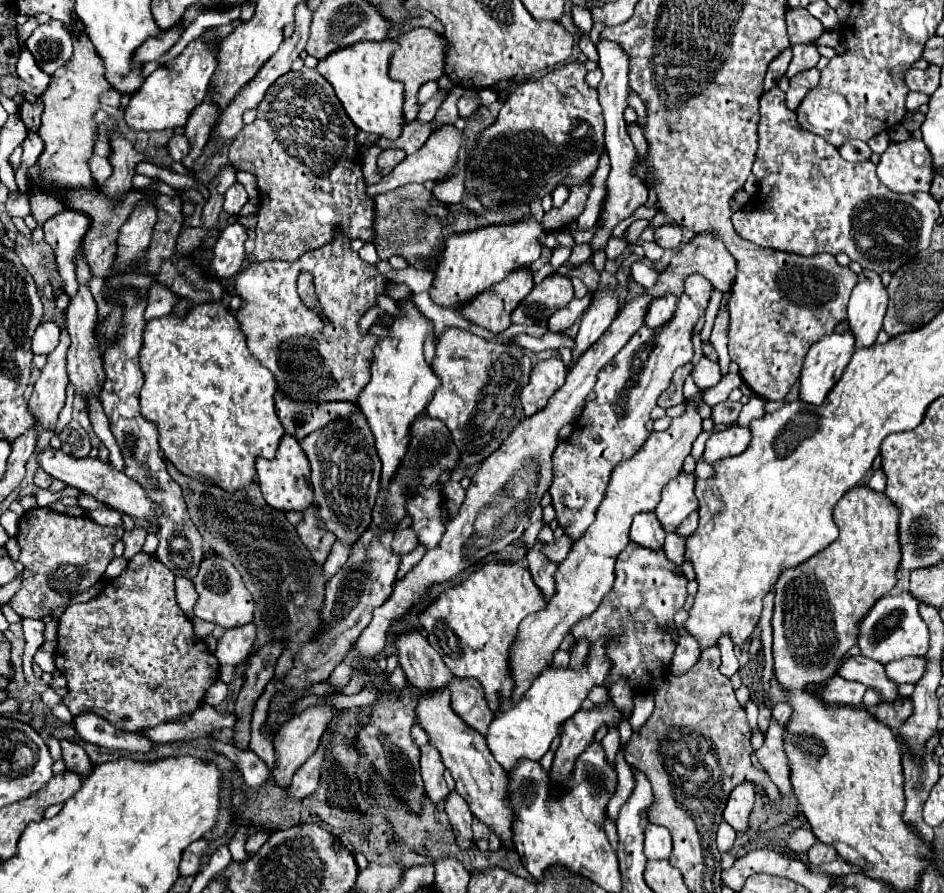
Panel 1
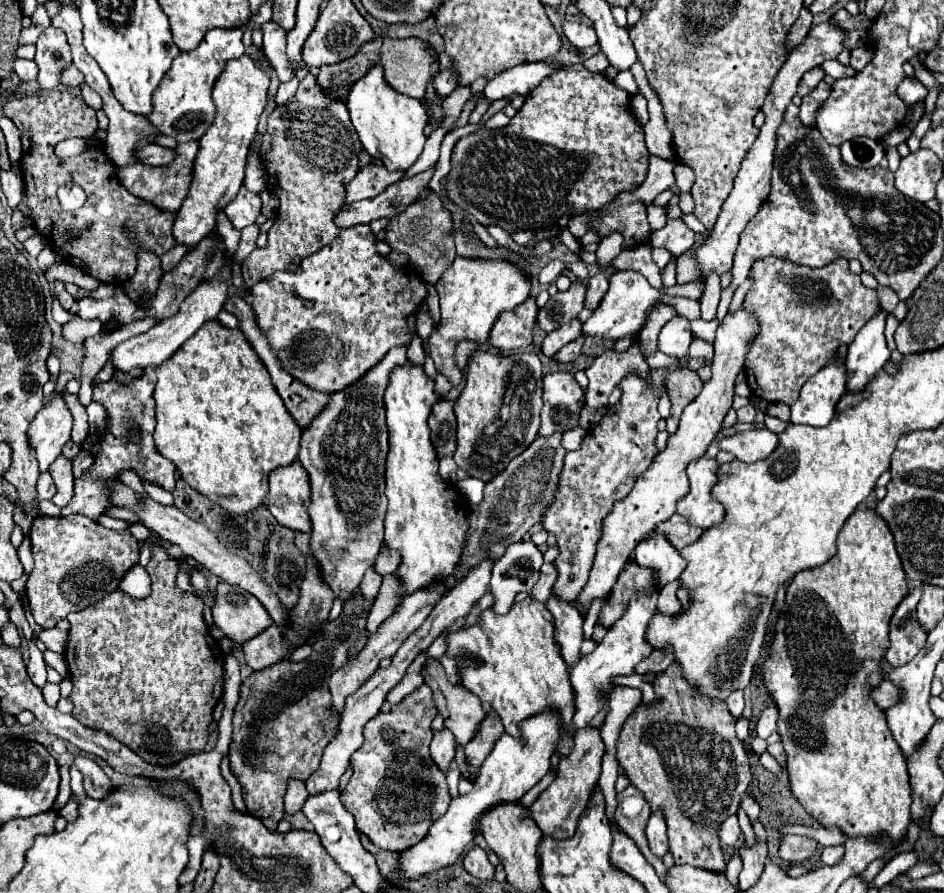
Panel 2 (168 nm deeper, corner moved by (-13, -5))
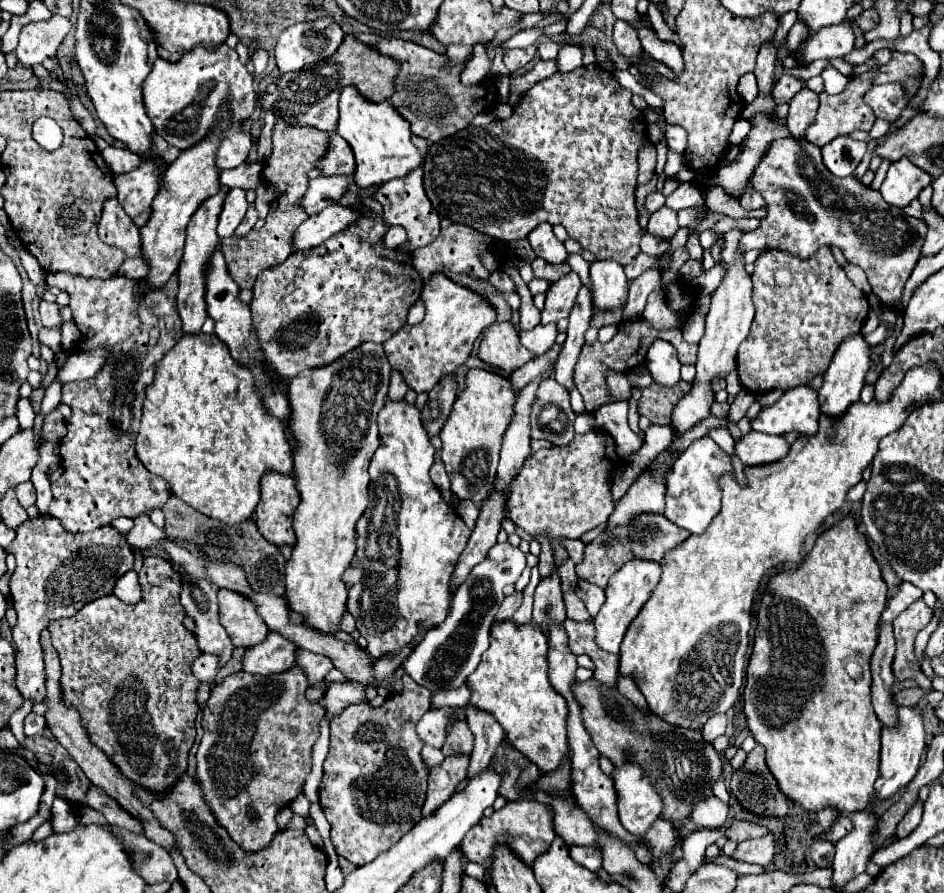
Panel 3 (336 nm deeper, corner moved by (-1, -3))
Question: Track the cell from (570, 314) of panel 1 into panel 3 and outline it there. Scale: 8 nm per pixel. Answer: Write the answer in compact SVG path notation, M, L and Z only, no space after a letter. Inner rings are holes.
M539 324L535 326L533 330L519 330L519 340L521 344L535 352L537 356L545 354L553 344L555 344L555 338L557 338L557 328L555 324Z

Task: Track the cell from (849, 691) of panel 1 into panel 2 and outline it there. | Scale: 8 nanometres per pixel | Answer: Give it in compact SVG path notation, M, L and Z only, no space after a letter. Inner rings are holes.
M883 680L877 688L873 688L873 690L869 692L869 696L871 696L871 700L873 700L881 710L887 710L887 706L891 706L891 704L895 704L895 702L899 700L899 690L897 690L891 682Z

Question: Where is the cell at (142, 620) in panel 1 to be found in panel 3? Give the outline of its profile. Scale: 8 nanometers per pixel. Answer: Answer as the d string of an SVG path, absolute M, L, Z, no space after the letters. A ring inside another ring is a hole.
M149 556L145 558L143 562L143 568L139 570L139 584L141 584L141 590L143 590L143 598L139 604L135 606L129 606L129 604L123 604L117 596L103 596L91 604L85 604L83 610L79 610L75 616L71 618L59 618L59 620L53 620L49 624L49 632L51 632L51 642L53 642L53 648L57 650L59 654L59 660L61 660L61 670L63 670L63 676L61 676L61 688L63 688L63 700L67 706L73 706L79 710L81 714L81 722L83 726L91 732L91 742L95 746L99 746L107 756L109 760L121 770L121 774L125 774L129 780L133 780L135 784L139 784L141 788L153 792L153 794L167 794L177 782L179 778L183 776L185 768L187 768L187 754L193 746L193 740L195 740L195 716L197 716L197 688L199 688L199 680L191 674L191 662L201 654L199 646L197 646L197 640L195 636L183 626L183 618L187 616L185 610L181 608L179 604L179 594L181 594L181 574L173 568L171 562L167 562L165 558L159 558L159 556Z

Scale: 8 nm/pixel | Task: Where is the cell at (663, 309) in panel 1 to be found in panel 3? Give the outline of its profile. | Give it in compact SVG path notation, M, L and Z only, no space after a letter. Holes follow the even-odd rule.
M655 340L647 352L647 370L653 380L661 386L675 386L681 380L679 368L681 364L677 360L675 348L665 340Z

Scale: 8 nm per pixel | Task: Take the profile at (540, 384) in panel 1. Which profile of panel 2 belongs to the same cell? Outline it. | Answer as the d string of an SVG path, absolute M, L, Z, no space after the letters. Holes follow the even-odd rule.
M551 372L543 378L543 410L539 436L571 430L579 422L579 400L583 390L571 372Z

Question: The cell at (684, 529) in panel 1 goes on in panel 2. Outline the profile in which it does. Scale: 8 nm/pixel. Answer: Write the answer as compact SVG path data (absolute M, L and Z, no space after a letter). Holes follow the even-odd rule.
M675 514L675 516L671 516L667 522L661 522L661 524L655 528L655 532L667 534L669 542L671 542L677 550L681 550L681 548L685 548L687 544L693 544L695 540L699 540L699 536L703 534L703 528L695 528L695 526L687 524L687 520L685 520L683 516Z

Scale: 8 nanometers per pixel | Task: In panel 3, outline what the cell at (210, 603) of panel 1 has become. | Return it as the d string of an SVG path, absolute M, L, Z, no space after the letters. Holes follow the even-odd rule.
M219 590L219 618L221 626L227 630L237 648L257 646L269 634L269 628L259 616L255 602L233 590Z

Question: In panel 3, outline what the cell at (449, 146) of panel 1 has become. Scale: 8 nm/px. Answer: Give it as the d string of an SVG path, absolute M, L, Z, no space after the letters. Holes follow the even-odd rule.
M329 206L323 212L309 216L295 232L293 232L293 250L309 250L323 244L329 236L347 228L359 216L351 206Z

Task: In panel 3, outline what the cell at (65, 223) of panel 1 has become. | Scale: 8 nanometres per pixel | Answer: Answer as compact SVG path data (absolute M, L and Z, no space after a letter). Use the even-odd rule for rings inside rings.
M59 272L59 274L47 274L47 284L50 288L56 286L59 290L67 292L71 298L69 308L73 310L75 316L73 320L81 332L77 350L89 352L97 348L107 348L111 352L103 368L93 378L69 382L61 388L63 394L61 402L71 406L71 418L65 422L67 434L59 442L63 474L57 482L51 484L53 502L49 508L49 516L57 518L67 532L91 532L95 528L111 524L111 520L115 518L121 516L137 518L141 514L149 514L157 508L163 508L171 492L165 480L159 480L159 476L151 476L145 468L141 468L135 456L135 436L139 432L145 388L153 382L159 360L183 336L181 320L175 308L177 276L173 276L163 288L147 292L143 298L137 298L139 280L123 280L123 276L101 280L101 278L81 278L69 272Z

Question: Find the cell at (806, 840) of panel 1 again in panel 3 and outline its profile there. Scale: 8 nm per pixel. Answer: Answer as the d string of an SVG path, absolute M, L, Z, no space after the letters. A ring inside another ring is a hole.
M771 834L755 838L755 840L743 840L737 844L737 850L733 852L733 860L739 862L749 862L749 864L759 864L767 866L775 854L775 838Z

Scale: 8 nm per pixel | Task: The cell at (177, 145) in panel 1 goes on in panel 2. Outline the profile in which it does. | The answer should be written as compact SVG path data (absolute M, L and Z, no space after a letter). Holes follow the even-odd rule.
M147 144L145 148L137 150L137 156L143 164L167 166L177 158L177 152L175 152L175 148L165 148L165 146L159 146L159 144Z

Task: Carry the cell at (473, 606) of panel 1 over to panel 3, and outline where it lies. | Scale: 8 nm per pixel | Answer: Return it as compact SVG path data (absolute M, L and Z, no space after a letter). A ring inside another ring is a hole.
M511 620L499 624L495 632L491 634L491 644L489 650L483 654L481 664L477 672L473 672L467 680L471 688L471 704L479 710L491 712L499 724L505 728L505 734L509 742L533 764L539 766L543 774L553 772L561 766L563 758L569 754L569 744L567 744L567 702L555 688L551 688L551 682L547 682L547 638L543 632L531 622L523 628L515 628Z

